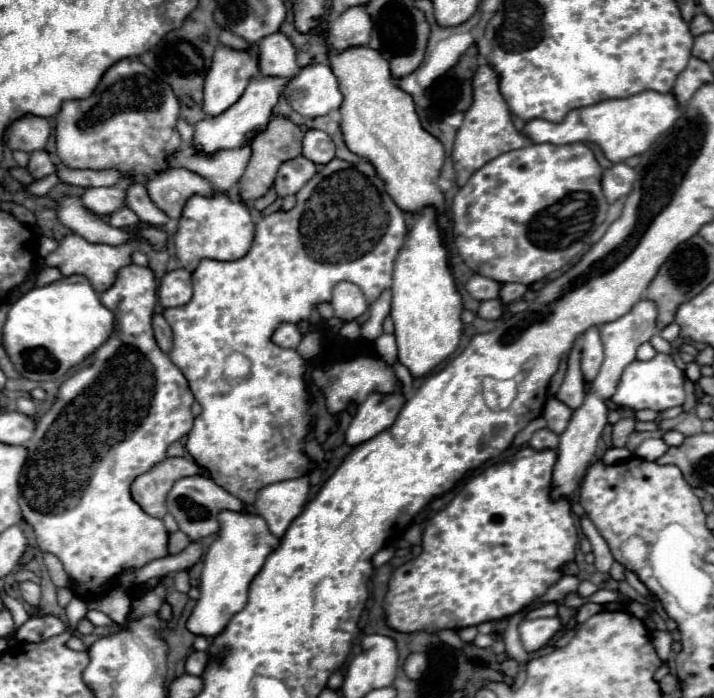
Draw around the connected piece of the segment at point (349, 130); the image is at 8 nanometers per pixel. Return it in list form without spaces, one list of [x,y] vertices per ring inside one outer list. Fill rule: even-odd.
[[[359,46],[331,56],[331,68],[339,80],[343,94],[339,112],[343,136],[349,150],[369,160],[379,170],[387,192],[391,194],[391,198],[395,198],[395,204],[401,210],[417,212],[419,206],[435,202],[435,206],[439,206],[439,226],[441,230],[445,230],[449,224],[447,216],[443,214],[445,200],[443,192],[435,184],[435,178],[439,176],[445,160],[443,144],[427,130],[423,130],[415,112],[413,98],[393,84],[387,60],[383,60],[381,54],[375,54],[375,50]]]

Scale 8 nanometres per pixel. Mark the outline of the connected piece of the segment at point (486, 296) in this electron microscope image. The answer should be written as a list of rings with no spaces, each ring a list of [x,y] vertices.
[[[475,274],[469,282],[467,282],[467,292],[475,298],[475,300],[479,300],[479,302],[483,302],[483,300],[493,300],[493,298],[497,298],[499,296],[499,284],[495,282],[495,280],[491,280],[491,278],[485,278],[485,276],[479,276],[479,274]]]

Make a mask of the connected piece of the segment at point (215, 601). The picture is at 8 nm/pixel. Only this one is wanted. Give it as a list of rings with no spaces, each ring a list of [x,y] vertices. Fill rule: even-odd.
[[[247,506],[239,512],[221,510],[217,518],[219,536],[205,554],[201,572],[201,596],[191,618],[187,620],[187,628],[197,636],[217,636],[233,618],[233,614],[243,610],[251,580],[265,564],[265,558],[279,546],[279,540],[269,532],[267,522],[259,514],[251,514]]]

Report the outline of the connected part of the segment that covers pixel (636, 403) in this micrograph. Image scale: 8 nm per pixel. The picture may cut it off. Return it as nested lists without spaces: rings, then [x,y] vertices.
[[[657,354],[655,358],[641,362],[635,360],[631,362],[631,366],[627,366],[627,370],[623,372],[623,378],[613,394],[613,404],[617,406],[627,406],[633,410],[667,410],[673,406],[681,406],[685,400],[685,390],[683,390],[683,382],[685,382],[685,374],[675,366],[673,358],[669,354]]]

